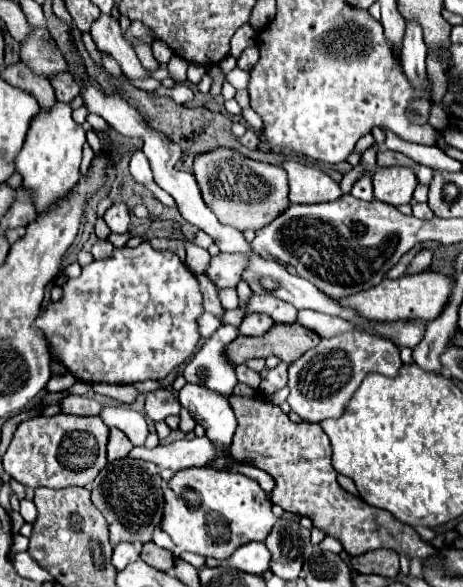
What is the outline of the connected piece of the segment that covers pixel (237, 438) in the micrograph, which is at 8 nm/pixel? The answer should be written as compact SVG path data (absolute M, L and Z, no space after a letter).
M262 394L254 396L230 396L230 406L236 414L238 426L234 432L234 440L230 444L230 456L236 462L248 462L264 472L268 472L276 486L270 492L270 500L278 504L282 510L308 516L316 528L320 528L326 536L340 540L342 548L350 556L360 556L368 550L388 548L406 558L426 560L436 556L436 548L422 540L420 534L398 522L390 512L368 506L362 498L348 494L336 482L336 470L332 468L332 448L330 440L318 424L310 422L290 422L290 418L280 410L280 406L266 402Z

